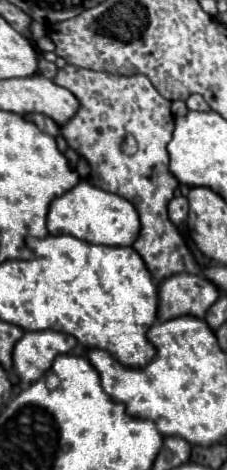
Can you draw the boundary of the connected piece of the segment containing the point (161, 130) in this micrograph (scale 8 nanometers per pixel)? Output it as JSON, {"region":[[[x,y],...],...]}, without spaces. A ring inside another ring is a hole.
{"region":[[[65,65],[57,71],[53,83],[69,89],[77,97],[81,105],[77,113],[65,125],[59,125],[41,113],[27,113],[25,119],[33,121],[43,133],[49,133],[51,137],[61,135],[69,147],[89,163],[91,185],[117,193],[133,203],[141,221],[139,237],[133,243],[133,249],[145,261],[155,283],[175,273],[199,273],[199,265],[189,253],[177,227],[167,217],[167,203],[179,185],[177,179],[169,173],[167,155],[167,143],[171,141],[175,125],[171,115],[171,101],[161,97],[145,75],[121,77]],[[127,133],[133,133],[139,143],[139,151],[131,157],[123,155],[119,149]]]}

